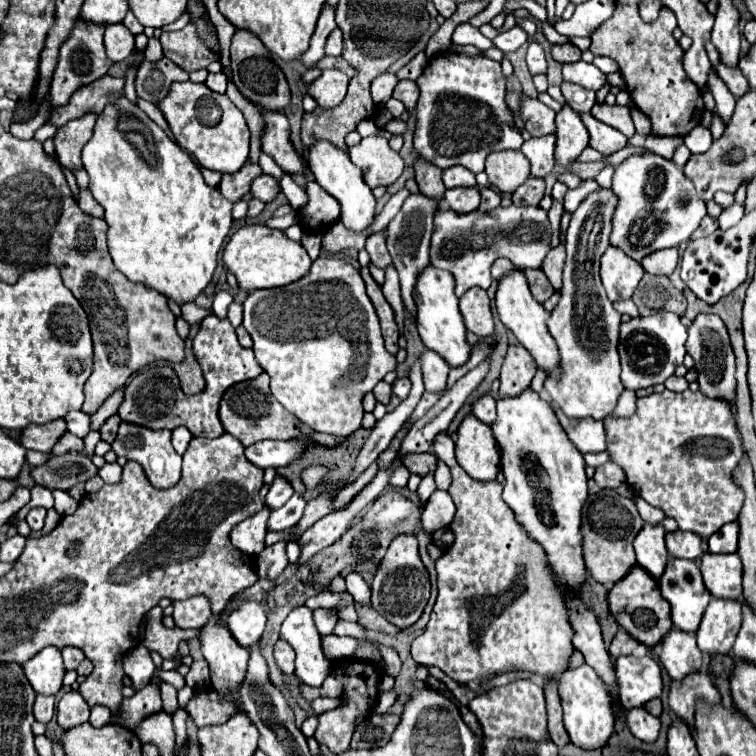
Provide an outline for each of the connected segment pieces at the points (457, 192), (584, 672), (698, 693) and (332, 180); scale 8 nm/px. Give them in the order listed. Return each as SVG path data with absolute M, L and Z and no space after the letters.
M450 188L444 192L444 200L448 202L450 210L468 214L480 206L480 192L478 188Z
M588 664L562 672L558 676L558 694L564 708L564 726L570 736L570 742L584 750L604 748L614 732L614 716L610 708L610 696L604 690L604 684L596 676L596 672L592 672Z
M706 670L694 672L686 676L682 682L672 682L672 688L670 688L670 708L682 722L688 724L692 734L696 730L692 724L694 712L696 712L696 698L704 698L712 704L720 700L720 694L716 686L710 682L710 676Z
M318 140L312 148L304 150L306 154L306 162L310 172L314 174L314 180L328 192L332 194L340 206L342 206L342 214L340 220L344 222L346 228L360 232L364 228L370 226L370 222L374 220L374 208L376 208L376 198L372 196L372 190L366 186L366 182L362 180L362 172L356 164L352 164L350 156L336 148L334 144L330 144L328 140Z

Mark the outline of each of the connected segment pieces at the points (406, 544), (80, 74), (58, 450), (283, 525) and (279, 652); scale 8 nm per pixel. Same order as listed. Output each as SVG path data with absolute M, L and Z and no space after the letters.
M416 536L394 538L392 544L388 546L388 552L382 558L378 572L374 576L374 582L372 582L372 606L374 606L374 610L380 612L394 626L404 630L420 618L428 598L430 598L430 578L428 578L426 566L420 560Z
M76 20L70 38L60 48L60 60L58 60L58 66L56 66L52 84L50 84L52 108L68 104L68 100L72 98L72 92L76 92L76 88L82 88L84 84L92 84L94 80L102 78L108 72L108 68L112 66L112 60L108 60L108 56L104 52L102 34L104 34L104 26L94 26L94 24Z
M66 432L52 448L54 454L66 454L66 452L80 452L82 450L82 438Z
M294 494L282 508L270 512L268 530L270 532L282 532L282 530L292 528L300 520L304 506L306 506L306 500L300 494Z
M278 640L274 646L274 656L280 666L280 670L288 676L294 676L294 652L292 646L286 644L286 640Z

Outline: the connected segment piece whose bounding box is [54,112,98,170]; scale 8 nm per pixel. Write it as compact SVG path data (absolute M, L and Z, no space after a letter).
M88 112L88 116L82 116L80 120L70 120L68 124L60 126L60 130L54 136L56 156L60 164L68 170L82 168L82 148L92 138L92 130L96 124L98 114Z

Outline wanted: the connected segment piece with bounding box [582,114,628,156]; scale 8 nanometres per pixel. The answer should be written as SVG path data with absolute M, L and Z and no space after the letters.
M582 114L582 120L590 132L590 146L602 156L610 156L628 144L628 138L622 132L616 132L616 128L592 118L592 114Z

